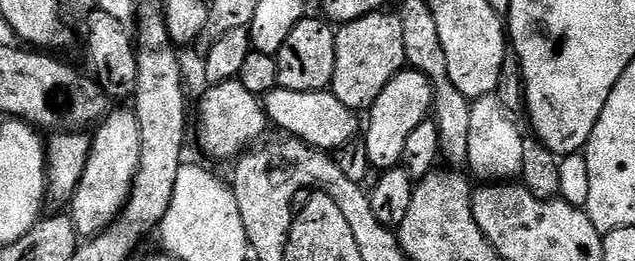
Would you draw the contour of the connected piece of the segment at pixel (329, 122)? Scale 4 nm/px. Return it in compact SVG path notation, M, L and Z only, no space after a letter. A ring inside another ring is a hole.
M278 87L268 96L262 97L261 103L268 121L274 127L276 124L281 130L280 133L304 140L311 148L338 150L356 139L361 132L361 120L357 113L349 106L345 106L345 102L338 100L329 90L306 92Z

